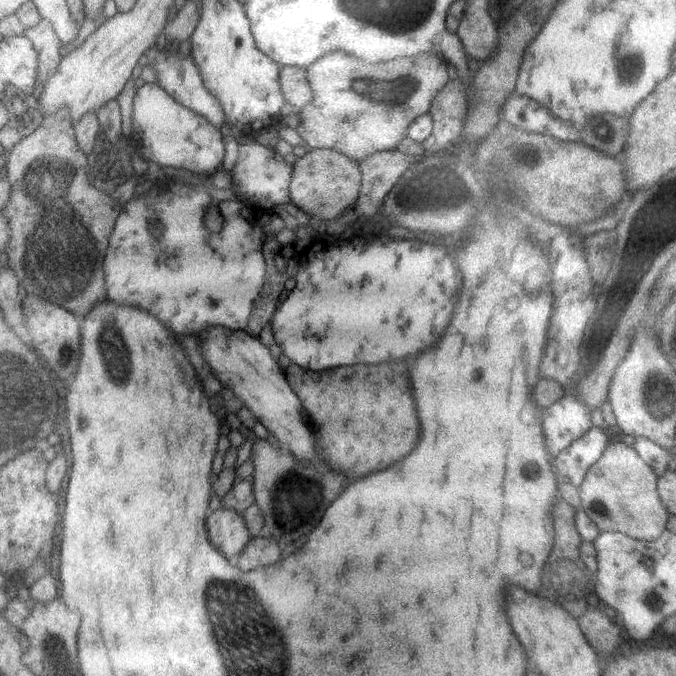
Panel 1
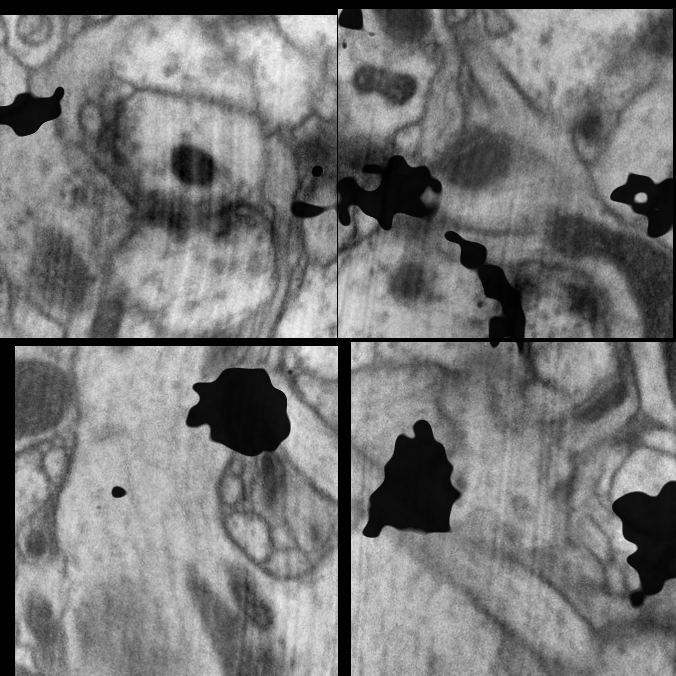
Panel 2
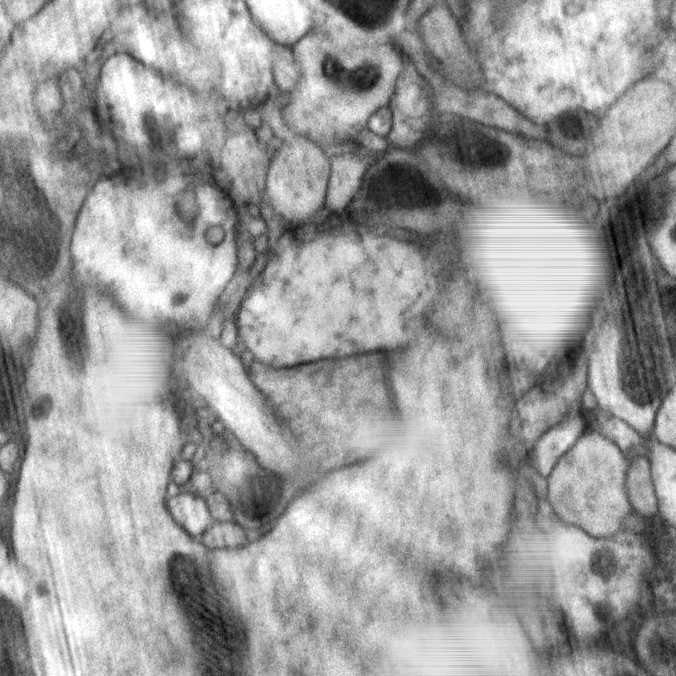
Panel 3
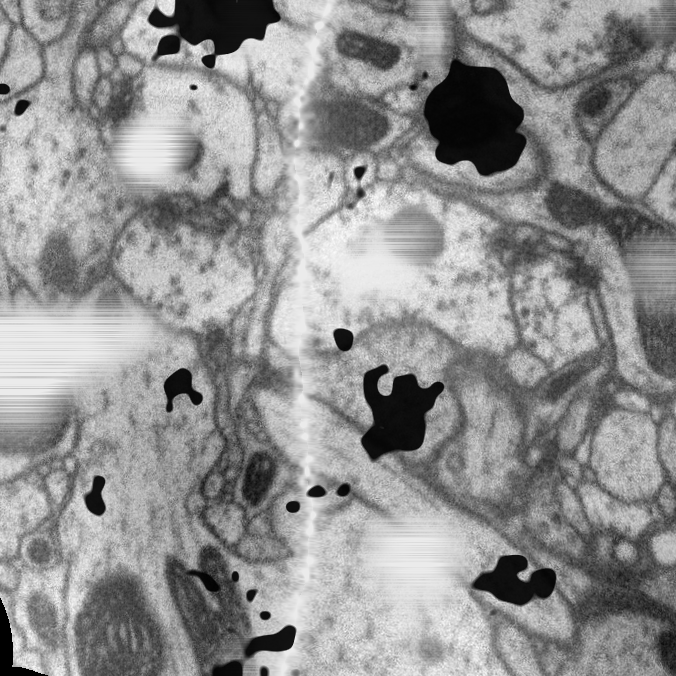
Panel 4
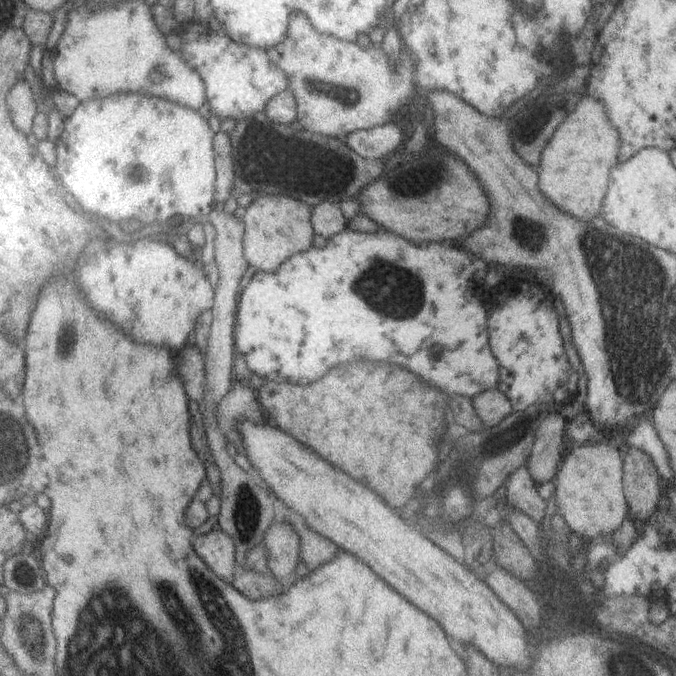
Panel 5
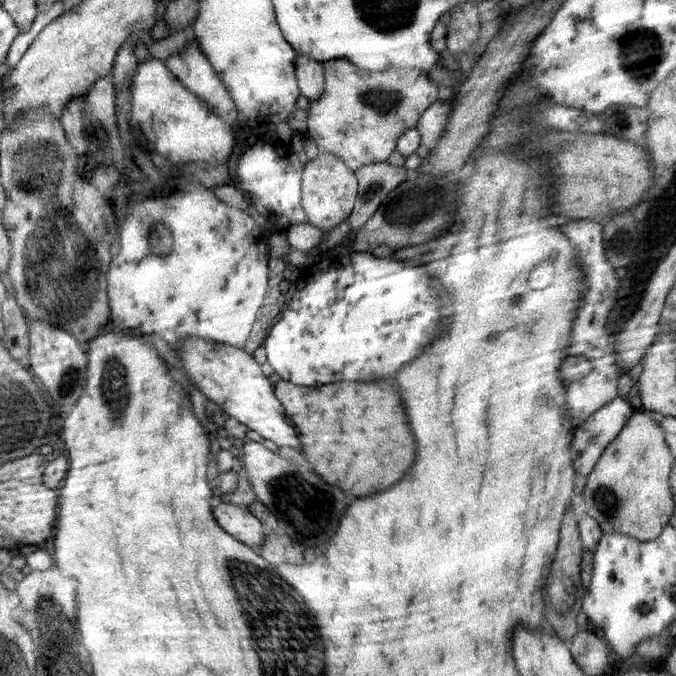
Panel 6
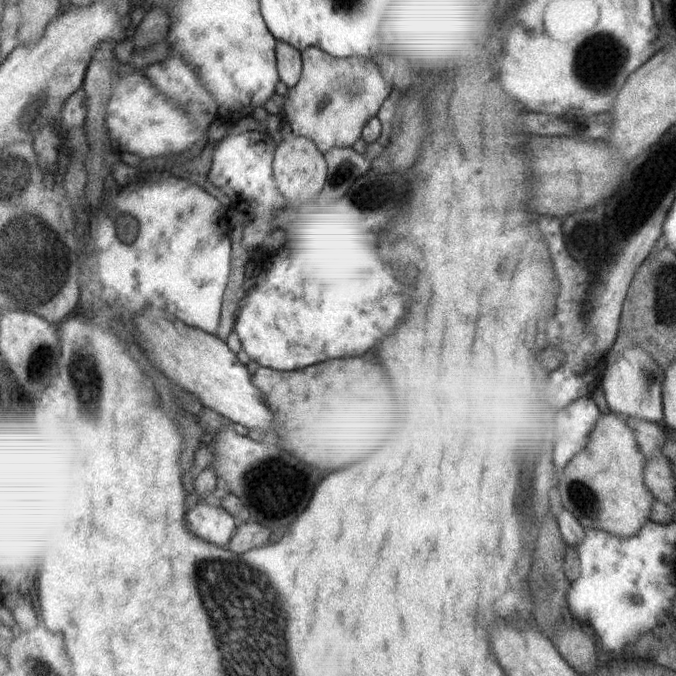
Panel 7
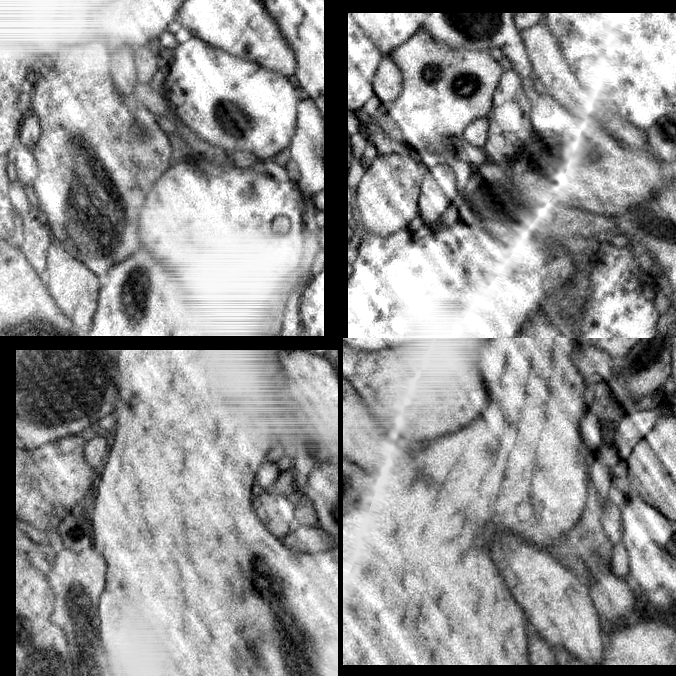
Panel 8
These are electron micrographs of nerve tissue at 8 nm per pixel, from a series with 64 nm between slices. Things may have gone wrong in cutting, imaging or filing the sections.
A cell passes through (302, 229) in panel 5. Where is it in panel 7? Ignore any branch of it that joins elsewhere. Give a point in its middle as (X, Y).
(301, 171)

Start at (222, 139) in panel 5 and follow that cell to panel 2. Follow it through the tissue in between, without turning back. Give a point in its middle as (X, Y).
(283, 179)

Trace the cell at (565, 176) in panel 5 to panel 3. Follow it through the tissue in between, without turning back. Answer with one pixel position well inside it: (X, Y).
(631, 134)

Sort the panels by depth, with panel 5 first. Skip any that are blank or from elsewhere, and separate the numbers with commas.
5, 4, 2, 8, 3, 1, 6, 7

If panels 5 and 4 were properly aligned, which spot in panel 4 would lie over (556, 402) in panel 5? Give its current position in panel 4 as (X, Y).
(586, 370)

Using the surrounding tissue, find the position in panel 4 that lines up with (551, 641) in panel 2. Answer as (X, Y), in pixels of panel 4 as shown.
(541, 628)

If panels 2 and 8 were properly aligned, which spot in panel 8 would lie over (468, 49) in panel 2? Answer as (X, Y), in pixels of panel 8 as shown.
(537, 54)

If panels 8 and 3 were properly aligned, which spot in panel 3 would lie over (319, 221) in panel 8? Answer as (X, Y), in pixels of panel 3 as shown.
(252, 229)

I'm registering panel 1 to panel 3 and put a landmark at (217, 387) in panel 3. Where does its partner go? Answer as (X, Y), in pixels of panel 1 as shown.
(259, 387)

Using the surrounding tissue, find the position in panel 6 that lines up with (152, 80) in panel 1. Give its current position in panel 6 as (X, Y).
(151, 54)

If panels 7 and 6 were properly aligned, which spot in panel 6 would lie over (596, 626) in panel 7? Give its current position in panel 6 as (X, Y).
(610, 636)

